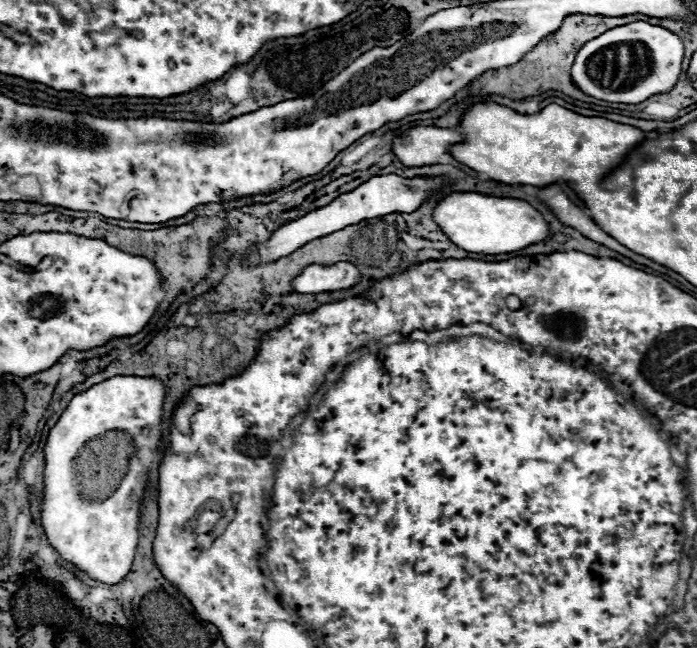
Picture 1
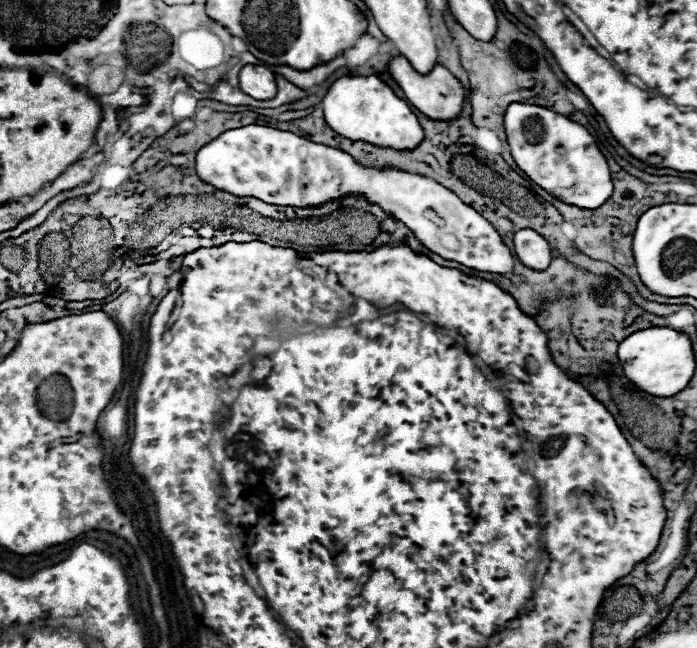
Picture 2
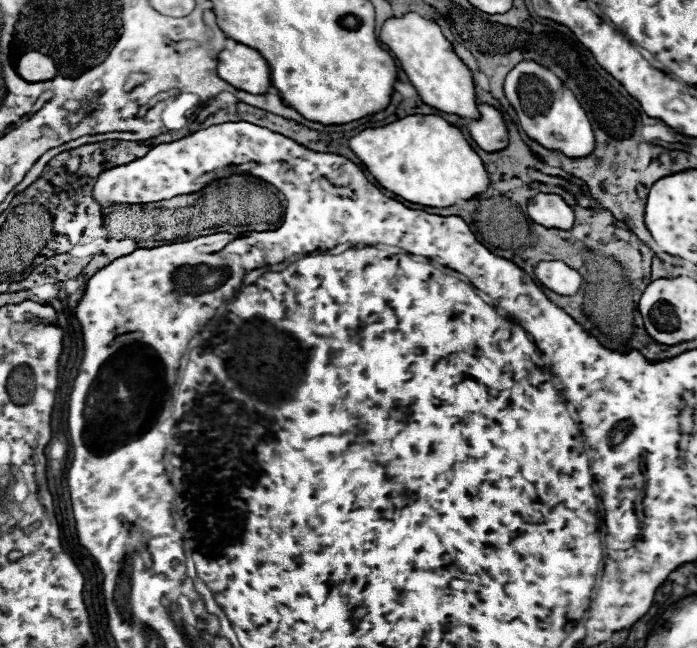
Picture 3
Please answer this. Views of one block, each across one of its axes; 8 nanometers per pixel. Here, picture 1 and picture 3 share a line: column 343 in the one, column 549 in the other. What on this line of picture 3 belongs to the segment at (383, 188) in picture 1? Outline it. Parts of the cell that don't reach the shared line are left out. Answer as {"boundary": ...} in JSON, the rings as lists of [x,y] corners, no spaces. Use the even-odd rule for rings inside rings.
{"boundary":[[[536,194],[528,202],[528,216],[544,228],[570,230],[574,224],[572,208],[556,194]]]}

